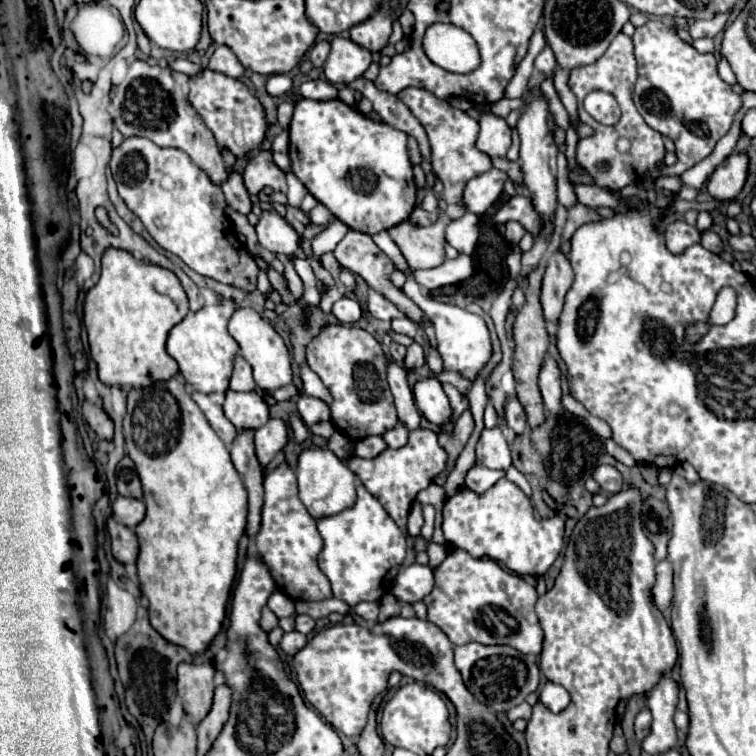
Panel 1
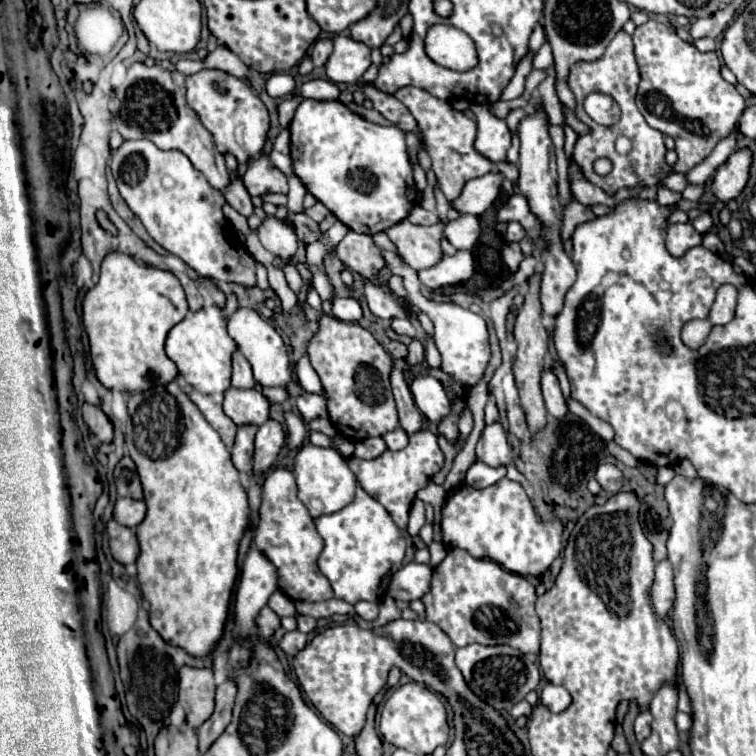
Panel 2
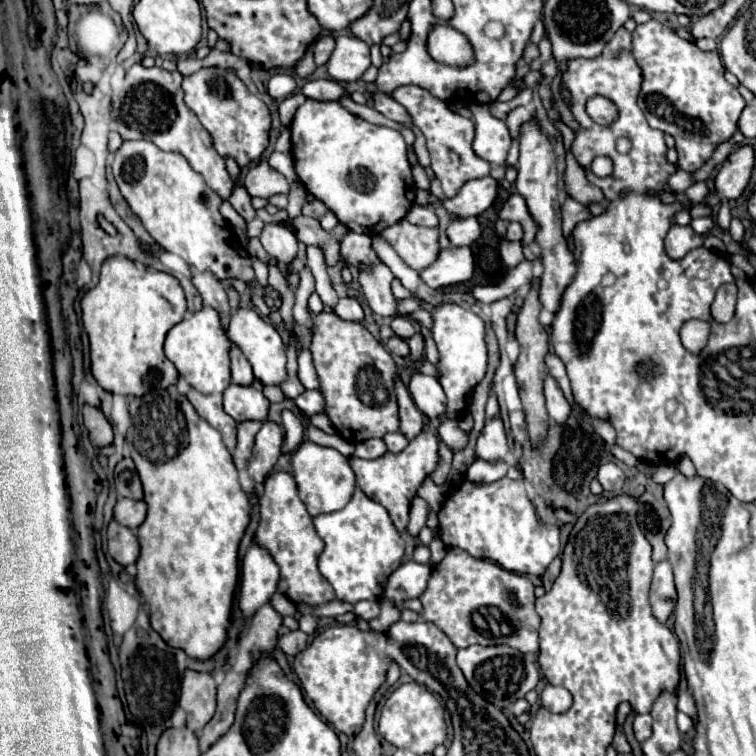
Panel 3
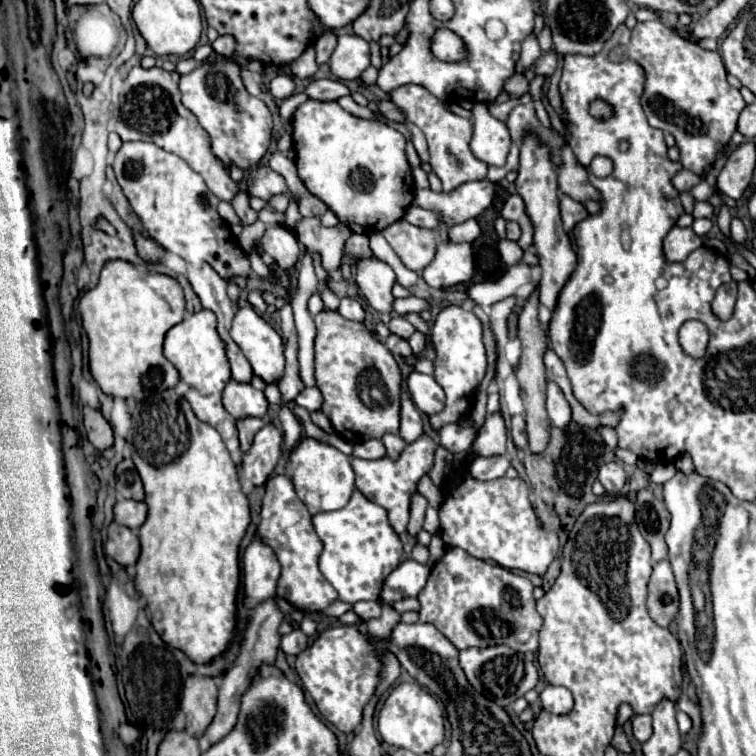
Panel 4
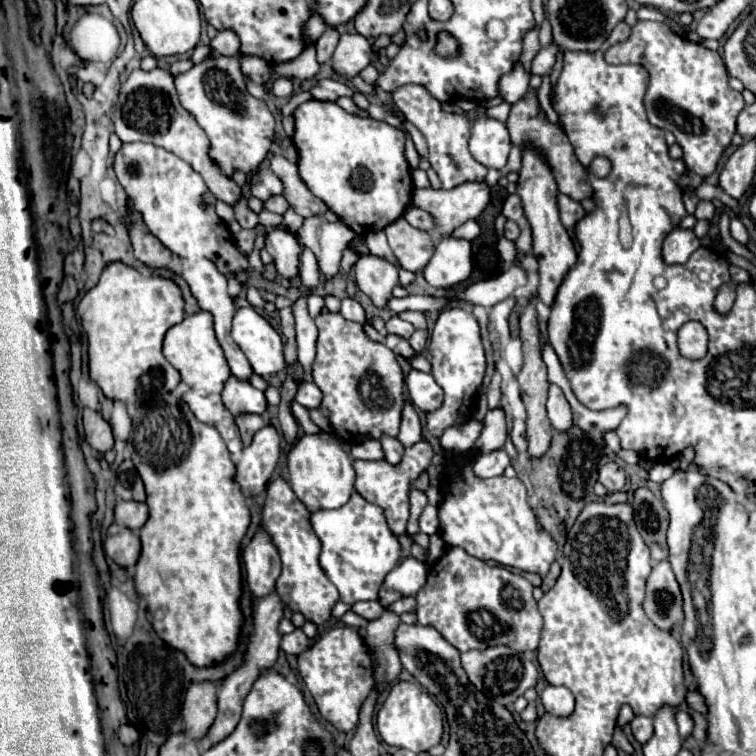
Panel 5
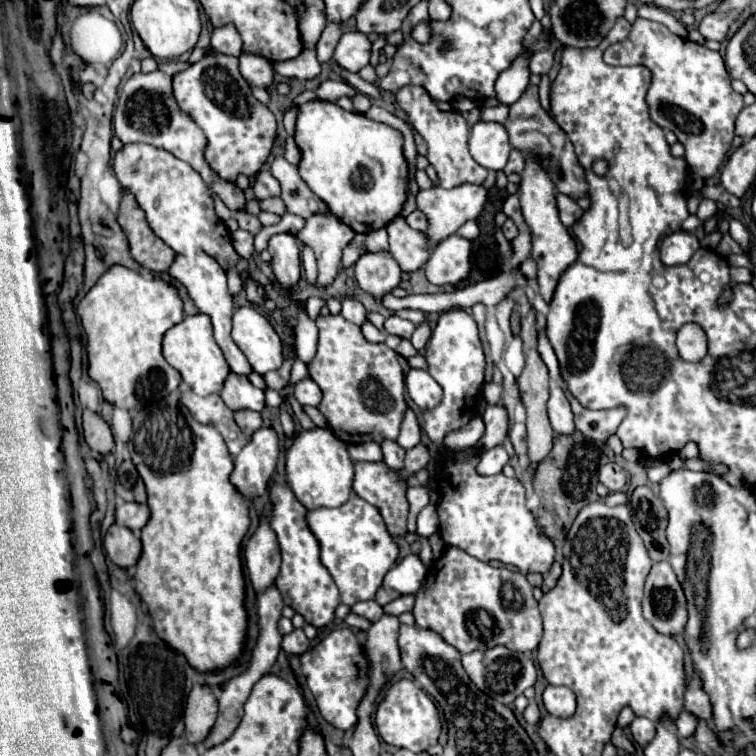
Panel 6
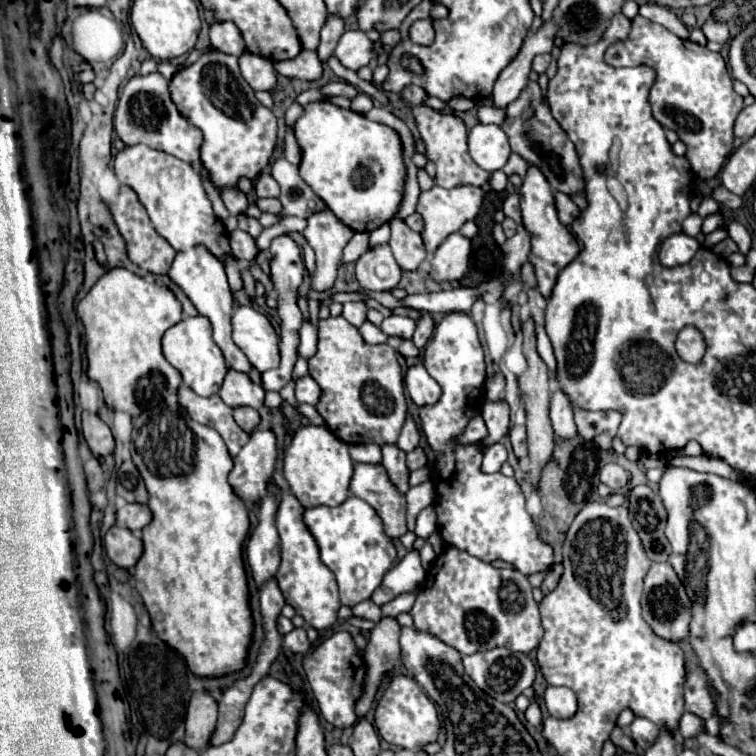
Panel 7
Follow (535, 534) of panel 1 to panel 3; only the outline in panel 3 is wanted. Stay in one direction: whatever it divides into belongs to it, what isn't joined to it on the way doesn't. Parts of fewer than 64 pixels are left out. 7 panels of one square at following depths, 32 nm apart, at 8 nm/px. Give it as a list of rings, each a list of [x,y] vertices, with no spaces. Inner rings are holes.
[[[502,478],[486,486],[462,480],[454,488],[454,492],[448,492],[448,498],[438,514],[438,520],[440,520],[440,538],[446,546],[462,548],[474,558],[490,558],[492,562],[504,566],[510,572],[542,576],[550,566],[550,562],[560,554],[560,528],[546,526],[544,522],[538,520],[534,506],[526,496],[526,488],[522,480]]]

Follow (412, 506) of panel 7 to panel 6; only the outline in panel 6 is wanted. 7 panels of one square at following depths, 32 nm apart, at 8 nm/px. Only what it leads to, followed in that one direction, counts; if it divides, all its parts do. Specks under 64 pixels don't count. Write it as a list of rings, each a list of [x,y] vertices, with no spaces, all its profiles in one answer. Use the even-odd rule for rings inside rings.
[[[408,488],[406,492],[410,502],[410,514],[408,514],[408,532],[416,532],[416,518],[420,510],[428,504],[428,488]]]

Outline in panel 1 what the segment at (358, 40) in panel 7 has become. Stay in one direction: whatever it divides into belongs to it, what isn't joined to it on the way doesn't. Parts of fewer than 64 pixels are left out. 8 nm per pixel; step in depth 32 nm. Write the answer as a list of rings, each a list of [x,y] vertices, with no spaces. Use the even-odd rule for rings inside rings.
[[[336,36],[330,44],[332,50],[324,64],[324,76],[328,78],[328,82],[350,84],[354,78],[362,76],[368,70],[372,62],[368,50],[364,50],[362,46],[354,44],[350,38],[344,36]]]

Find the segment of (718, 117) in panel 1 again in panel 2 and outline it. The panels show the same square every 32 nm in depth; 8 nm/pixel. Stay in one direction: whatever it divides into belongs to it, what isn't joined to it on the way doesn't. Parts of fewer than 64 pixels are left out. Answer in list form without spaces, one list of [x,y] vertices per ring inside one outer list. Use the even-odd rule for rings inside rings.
[[[648,20],[632,34],[634,56],[640,68],[636,106],[644,120],[676,142],[678,166],[672,172],[688,172],[702,162],[718,140],[728,136],[744,110],[744,98],[720,76],[716,52],[698,52],[684,42],[672,26]],[[706,126],[710,132],[706,132]]]

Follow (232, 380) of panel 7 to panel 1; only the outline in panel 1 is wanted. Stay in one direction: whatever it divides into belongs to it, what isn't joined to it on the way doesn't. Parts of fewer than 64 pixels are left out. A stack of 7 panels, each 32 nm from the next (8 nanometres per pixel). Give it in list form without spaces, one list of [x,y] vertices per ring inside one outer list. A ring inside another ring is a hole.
[[[226,392],[224,402],[224,414],[226,418],[238,428],[238,432],[244,432],[248,428],[258,430],[268,422],[268,406],[256,392]]]

